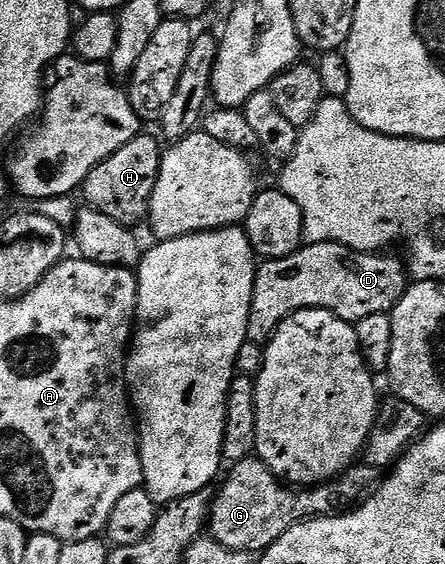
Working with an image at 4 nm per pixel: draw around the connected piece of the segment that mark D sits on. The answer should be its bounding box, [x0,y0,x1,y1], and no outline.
[247,242,409,344]

